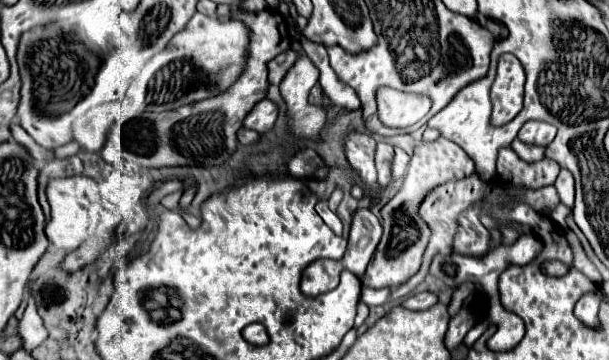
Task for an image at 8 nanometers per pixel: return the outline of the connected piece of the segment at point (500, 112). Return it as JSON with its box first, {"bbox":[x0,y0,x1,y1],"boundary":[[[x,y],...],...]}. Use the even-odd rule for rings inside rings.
{"bbox":[492,54,524,124],"boundary":[[[502,54],[498,76],[492,84],[492,124],[510,122],[522,106],[524,98],[524,68],[512,54]]]}

